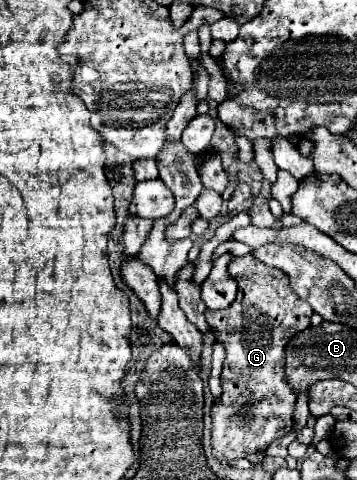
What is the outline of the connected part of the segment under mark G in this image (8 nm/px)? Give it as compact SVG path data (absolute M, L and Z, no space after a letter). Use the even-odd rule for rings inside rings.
M252 255L234 257L228 265L230 277L238 283L236 301L224 311L206 311L206 321L214 331L216 339L226 349L224 369L222 369L222 397L212 407L212 445L214 455L222 459L222 463L232 463L232 459L246 457L250 453L266 451L266 447L292 431L294 419L292 411L296 405L296 395L290 391L284 381L284 345L288 339L310 327L312 307L298 299L296 293L288 285L288 275L276 267L268 267Z

